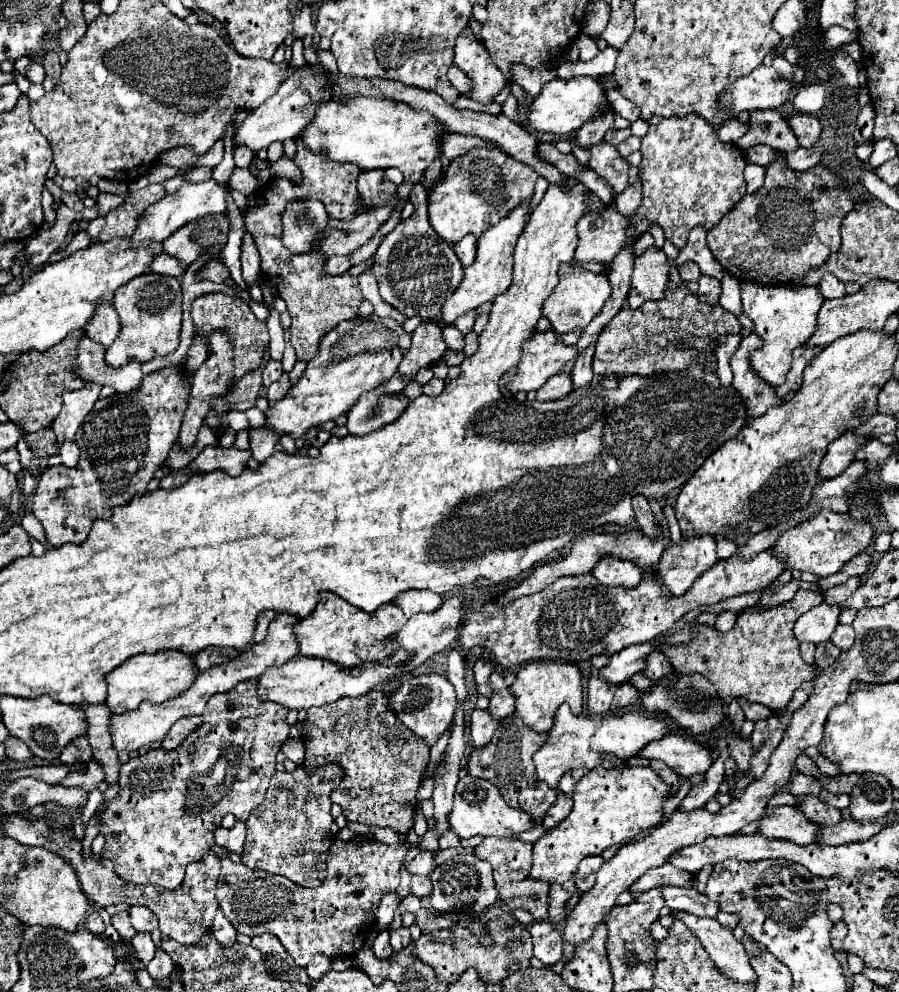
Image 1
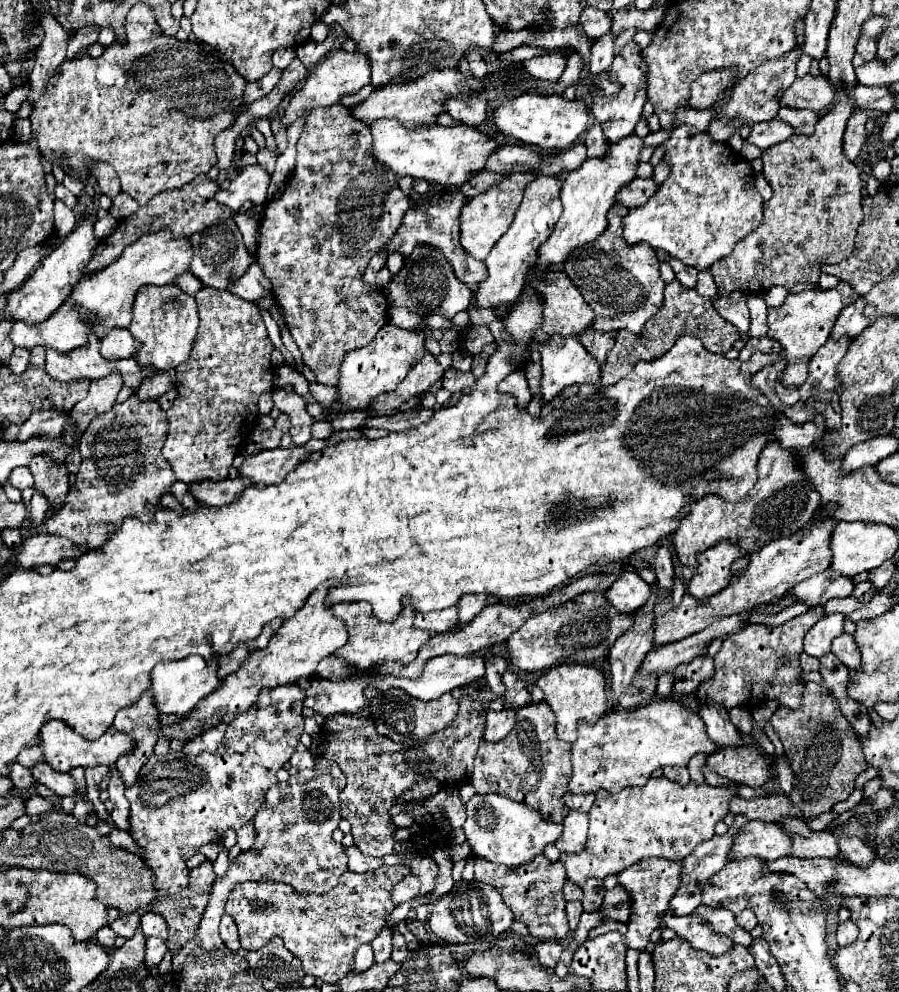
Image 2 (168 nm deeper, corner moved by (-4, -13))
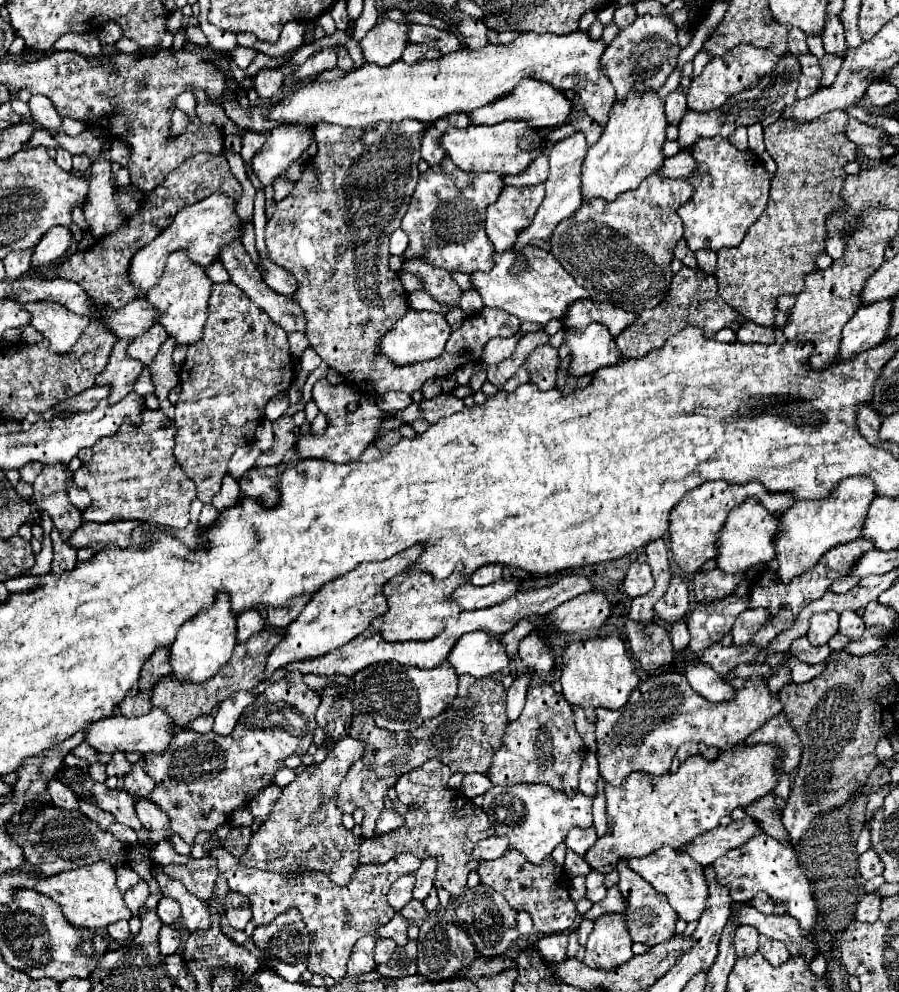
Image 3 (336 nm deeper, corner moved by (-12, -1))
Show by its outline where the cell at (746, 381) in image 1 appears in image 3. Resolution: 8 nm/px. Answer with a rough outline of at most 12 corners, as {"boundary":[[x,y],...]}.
{"boundary":[[742,322],[738,342],[774,342],[774,328]]}

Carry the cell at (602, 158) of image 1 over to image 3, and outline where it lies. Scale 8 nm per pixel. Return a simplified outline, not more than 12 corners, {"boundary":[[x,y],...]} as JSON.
{"boundary":[[524,32],[440,60],[298,84],[278,124],[434,122],[522,78],[574,88],[606,126],[614,88],[588,32]]}

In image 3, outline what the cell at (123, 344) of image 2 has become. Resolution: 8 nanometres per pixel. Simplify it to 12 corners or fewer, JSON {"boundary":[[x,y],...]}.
{"boundary":[[162,324],[134,338],[128,354],[144,366],[154,362],[168,338]]}

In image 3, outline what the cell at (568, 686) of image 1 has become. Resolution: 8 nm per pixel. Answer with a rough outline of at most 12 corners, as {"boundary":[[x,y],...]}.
{"boundary":[[618,634],[564,650],[562,692],[594,722],[638,688]]}

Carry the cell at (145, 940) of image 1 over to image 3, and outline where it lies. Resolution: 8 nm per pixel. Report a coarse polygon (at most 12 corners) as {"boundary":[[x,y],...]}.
{"boundary":[[164,924],[160,930],[160,954],[174,954],[180,932]]}

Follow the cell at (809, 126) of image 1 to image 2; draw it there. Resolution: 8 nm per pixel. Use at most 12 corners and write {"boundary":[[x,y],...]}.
{"boundary":[[778,110],[794,134],[814,134],[820,116],[812,110]]}

